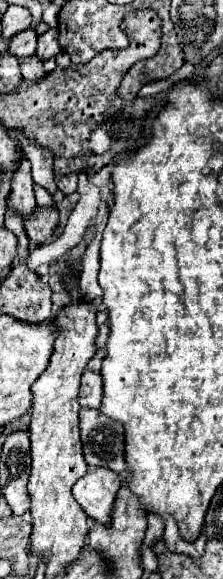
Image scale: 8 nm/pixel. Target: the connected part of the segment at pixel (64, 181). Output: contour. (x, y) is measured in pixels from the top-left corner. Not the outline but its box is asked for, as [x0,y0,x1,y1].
[54,173,78,195]

